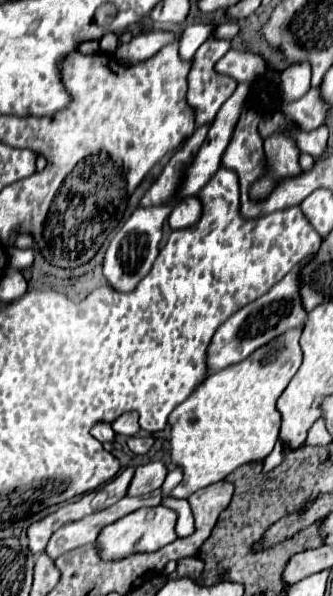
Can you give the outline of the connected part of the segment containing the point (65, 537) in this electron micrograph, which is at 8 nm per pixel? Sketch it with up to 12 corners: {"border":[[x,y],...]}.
{"border":[[116,504],[66,524],[50,538],[46,554],[60,554],[96,542],[116,522]]}

